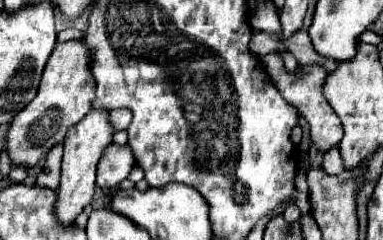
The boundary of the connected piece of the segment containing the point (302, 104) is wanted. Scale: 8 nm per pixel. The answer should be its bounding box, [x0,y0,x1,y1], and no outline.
[264,53,344,153]

